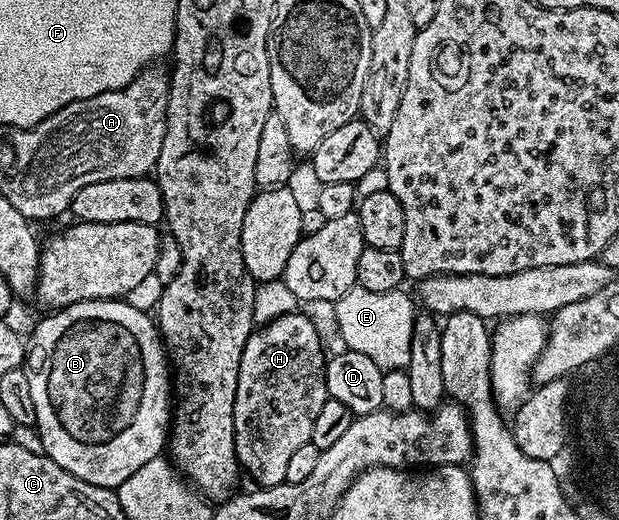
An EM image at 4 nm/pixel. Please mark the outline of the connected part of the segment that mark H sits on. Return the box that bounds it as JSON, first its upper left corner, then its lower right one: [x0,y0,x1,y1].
[234,310,328,488]

